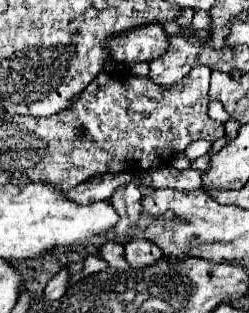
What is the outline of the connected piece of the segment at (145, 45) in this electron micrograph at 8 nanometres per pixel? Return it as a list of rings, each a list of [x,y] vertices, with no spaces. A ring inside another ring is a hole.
[[[161,25],[139,27],[139,31],[127,31],[127,35],[115,35],[107,47],[111,47],[111,57],[119,63],[131,61],[153,61],[163,51],[167,51],[167,35]]]

